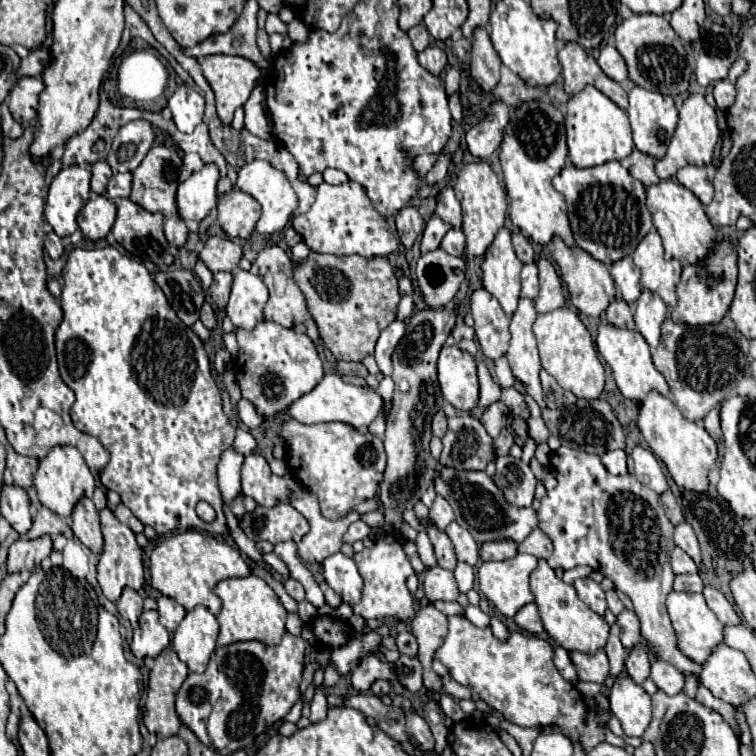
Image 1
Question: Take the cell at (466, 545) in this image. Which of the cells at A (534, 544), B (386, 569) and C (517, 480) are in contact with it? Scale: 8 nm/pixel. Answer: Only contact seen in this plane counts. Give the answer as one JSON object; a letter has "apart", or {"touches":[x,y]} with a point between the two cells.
{"A":"apart","B":"apart","C":"apart"}

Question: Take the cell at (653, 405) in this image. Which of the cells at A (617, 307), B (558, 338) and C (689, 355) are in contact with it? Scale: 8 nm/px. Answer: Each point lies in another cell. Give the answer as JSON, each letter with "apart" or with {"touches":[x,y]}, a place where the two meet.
{"A":"apart","B":"apart","C":{"touches":[682,413]}}

